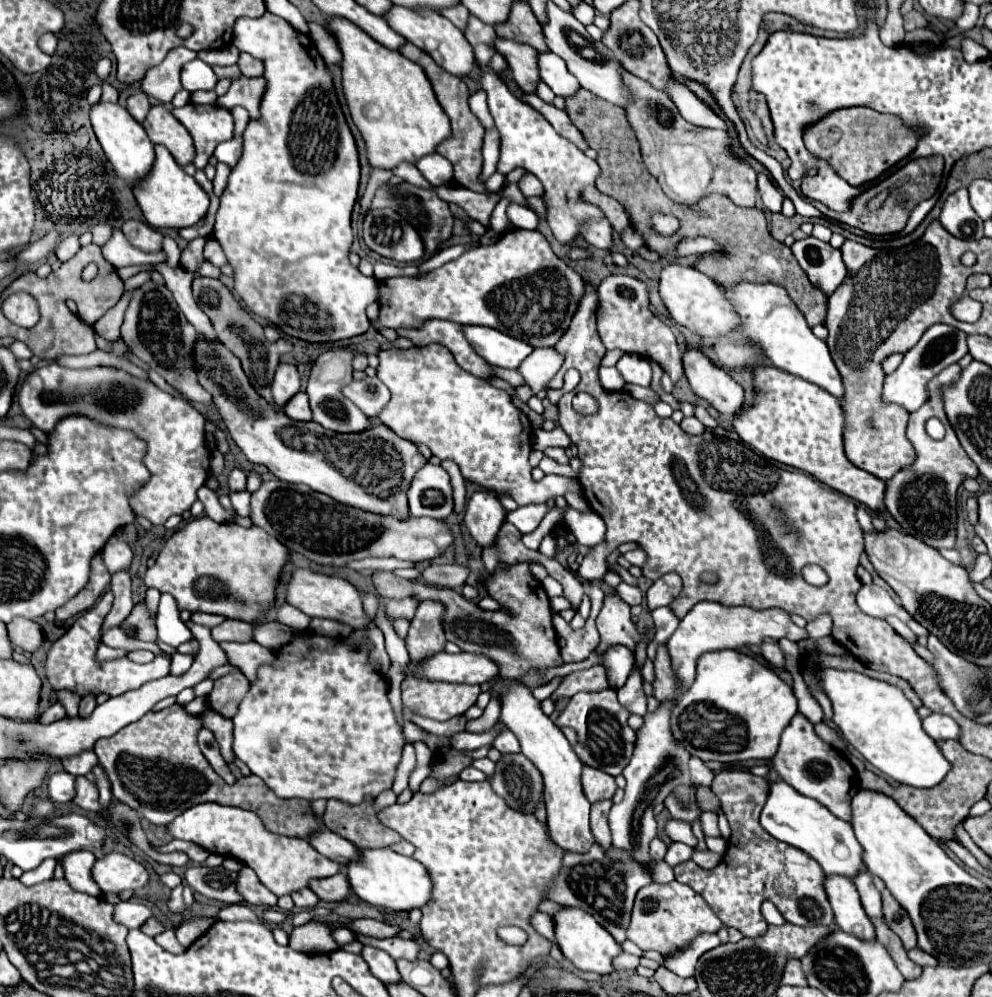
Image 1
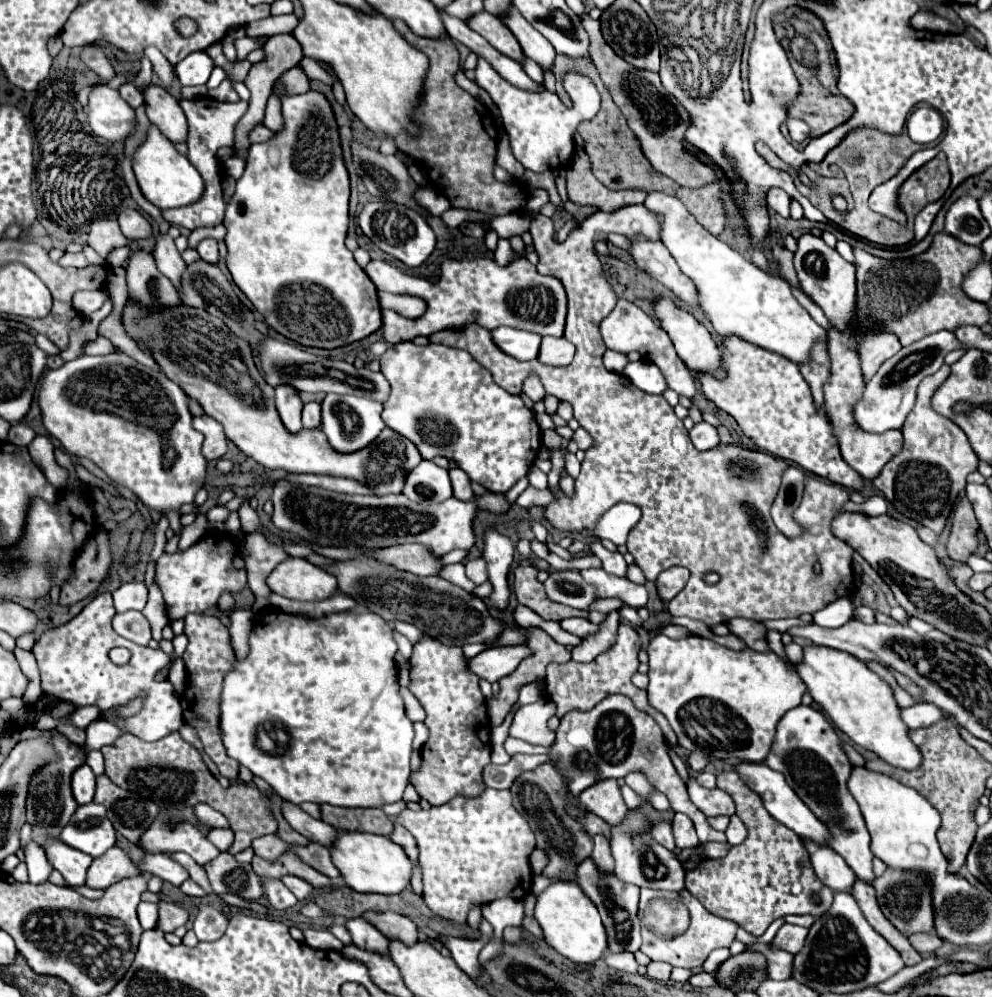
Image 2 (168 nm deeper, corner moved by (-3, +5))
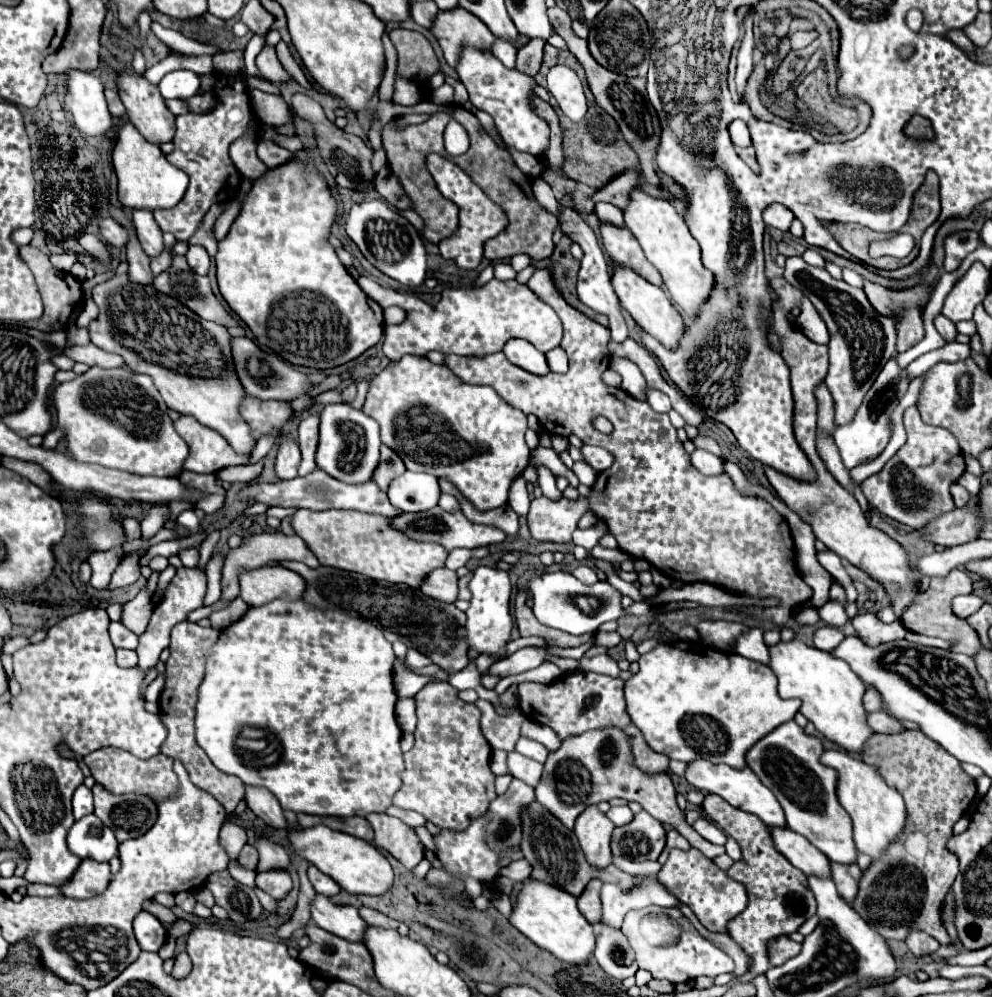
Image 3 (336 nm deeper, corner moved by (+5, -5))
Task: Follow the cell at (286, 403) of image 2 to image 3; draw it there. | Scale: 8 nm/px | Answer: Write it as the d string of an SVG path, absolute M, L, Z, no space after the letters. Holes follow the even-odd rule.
M280 437L278 455L276 455L276 475L278 479L294 479L298 475L300 449L292 437Z

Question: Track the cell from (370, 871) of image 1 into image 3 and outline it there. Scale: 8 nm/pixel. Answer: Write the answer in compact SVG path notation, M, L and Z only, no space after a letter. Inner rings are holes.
M326 825L290 831L290 845L294 851L316 865L324 875L332 877L344 891L352 895L384 895L394 883L394 871L388 859L368 841L332 831Z

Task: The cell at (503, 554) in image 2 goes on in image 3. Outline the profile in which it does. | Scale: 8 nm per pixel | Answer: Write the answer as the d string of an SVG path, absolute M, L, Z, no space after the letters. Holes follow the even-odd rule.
M478 567L468 583L468 589L472 591L470 607L466 611L466 637L470 649L476 649L478 653L490 653L496 657L504 655L504 645L510 641L512 631L512 615L508 609L510 601L510 577L506 571L496 567Z

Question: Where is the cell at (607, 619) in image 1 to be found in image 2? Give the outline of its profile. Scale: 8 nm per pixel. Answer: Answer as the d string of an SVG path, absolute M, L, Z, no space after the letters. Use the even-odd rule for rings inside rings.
M620 625L618 629L618 641L616 645L598 655L594 661L590 663L578 663L578 661L568 661L564 665L548 665L546 669L546 677L544 677L544 689L546 689L546 697L550 701L556 703L556 715L558 717L564 717L566 713L578 709L578 711L590 711L594 705L598 705L598 701L610 697L610 695L626 695L632 699L634 707L648 713L650 717L654 717L654 721L660 725L660 729L664 731L664 737L666 741L670 743L670 747L676 747L678 745L678 739L674 735L674 731L670 729L668 721L662 717L662 713L658 713L656 709L652 709L648 705L648 697L646 697L646 691L644 689L638 689L632 685L630 677L638 671L638 651L640 651L640 637L638 633L630 627L630 625Z

